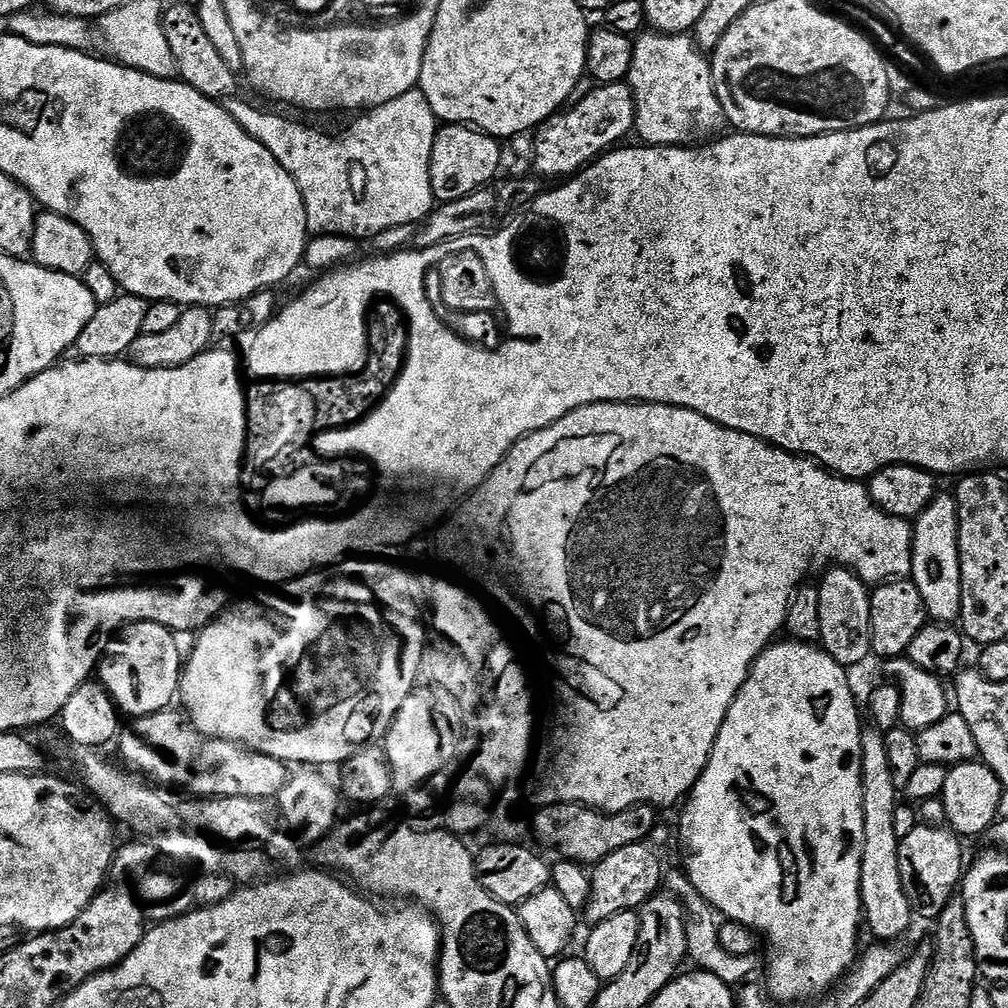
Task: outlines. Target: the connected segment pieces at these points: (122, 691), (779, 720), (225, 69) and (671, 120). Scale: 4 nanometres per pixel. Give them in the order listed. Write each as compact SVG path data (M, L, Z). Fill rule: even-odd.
M143 620L137 624L128 624L121 628L112 642L112 645L110 643L107 645L104 659L100 661L98 680L99 683L103 684L104 689L111 694L112 701L121 713L128 718L139 718L171 709L180 691L182 675L182 658L178 654L176 633L171 628L162 626L158 622Z
M784 638L779 642L769 644L762 655L756 659L756 663L752 665L752 672L748 676L748 681L742 686L739 694L736 695L736 701L732 703L732 708L728 711L728 716L724 719L724 725L716 739L710 762L703 775L700 776L700 781L694 785L686 800L686 804L692 807L688 812L688 867L686 867L688 878L693 886L697 888L698 894L712 905L717 913L723 914L725 912L728 915L725 917L731 923L741 924L752 929L753 932L762 937L763 943L764 940L768 943L768 950L766 949L766 975L768 974L766 991L777 1005L796 1004L799 1000L814 999L813 1001L815 1001L817 998L831 993L843 981L844 977L852 971L858 959L856 943L860 940L860 928L862 932L862 909L864 903L862 902L860 891L862 890L862 854L864 853L864 843L866 842L866 826L864 825L864 802L862 800L862 738L860 737L862 723L860 724L860 708L856 705L855 694L852 693L852 680L848 676L851 676L849 669L843 668L833 656L824 651L823 647L817 646L815 643Z
M168 4L164 9L164 33L170 46L170 54L176 63L179 79L189 84L198 94L217 102L227 101L235 97L238 73L230 70L230 66L218 54L218 49L210 43L210 37L202 26L202 18L198 18L195 7L189 4Z
M655 30L645 31L634 43L634 62L626 83L636 98L634 132L644 139L641 141L645 145L699 146L725 135L726 104L718 91L712 61L691 35L669 36Z

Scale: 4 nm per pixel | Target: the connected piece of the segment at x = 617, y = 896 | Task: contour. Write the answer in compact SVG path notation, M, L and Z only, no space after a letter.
M648 842L626 846L591 869L592 903L586 915L592 922L605 920L619 912L643 909L661 891L665 883L666 867L658 853L660 852Z

